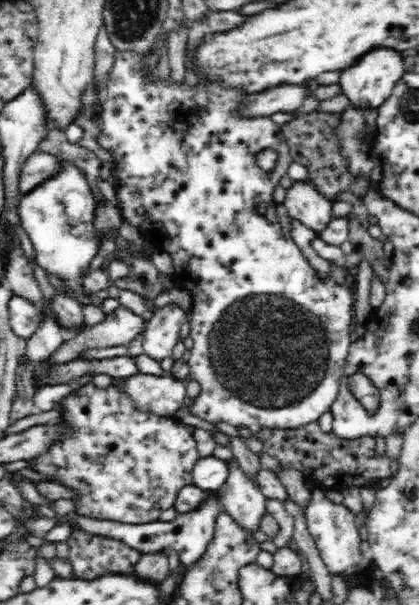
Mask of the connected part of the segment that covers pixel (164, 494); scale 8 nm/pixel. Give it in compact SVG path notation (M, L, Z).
M92 381L88 384L84 384L82 388L78 388L76 392L68 394L62 398L60 402L60 408L62 408L62 422L66 424L66 434L62 436L60 442L52 444L44 454L40 455L40 458L29 460L32 469L40 474L46 474L50 478L56 478L58 484L78 493L78 498L73 500L75 506L75 512L88 518L100 519L100 520L112 520L116 522L122 522L124 524L146 524L160 520L160 514L162 510L166 510L174 505L176 498L178 498L178 492L182 490L184 486L193 485L193 470L196 462L201 458L199 456L199 450L195 442L193 434L191 434L186 426L182 424L176 424L174 420L170 418L164 418L164 415L155 415L152 410L142 410L136 406L132 401L128 393L124 393L124 390L118 389L116 386L106 386L106 388L96 388Z

